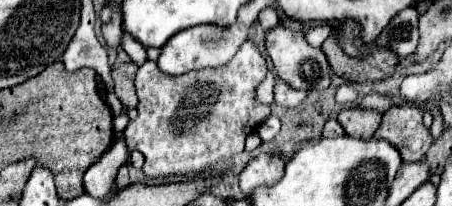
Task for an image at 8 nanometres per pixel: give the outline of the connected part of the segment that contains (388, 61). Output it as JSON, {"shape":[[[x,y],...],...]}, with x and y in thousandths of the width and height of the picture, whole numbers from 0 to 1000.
{"shape":[[[728,180],[710,238],[723,267],[737,354],[754,354],[754,374],[772,393],[838,393],[861,374],[878,316],[878,277],[861,238],[825,238],[808,286],[768,277],[737,180]]]}

